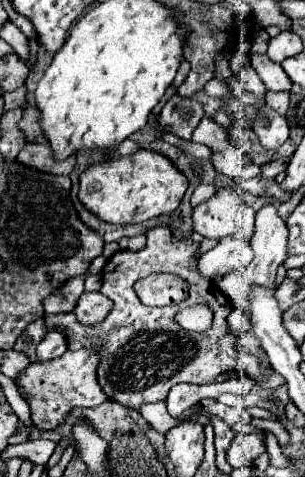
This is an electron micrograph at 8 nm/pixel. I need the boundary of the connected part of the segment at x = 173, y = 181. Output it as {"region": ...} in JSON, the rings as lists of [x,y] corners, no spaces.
{"region":[[[139,149],[127,157],[111,157],[107,163],[91,163],[79,177],[81,203],[99,219],[109,223],[141,223],[151,217],[171,213],[181,203],[189,179],[161,153]]]}

